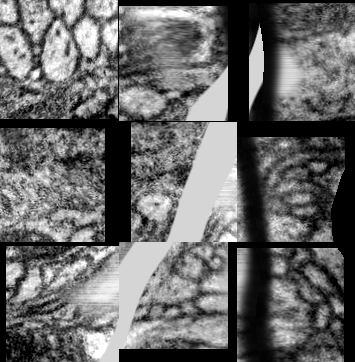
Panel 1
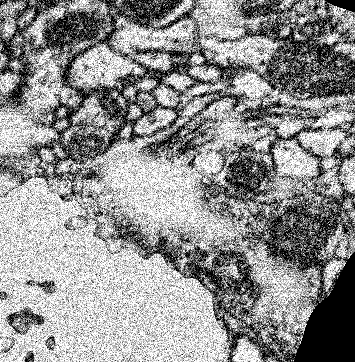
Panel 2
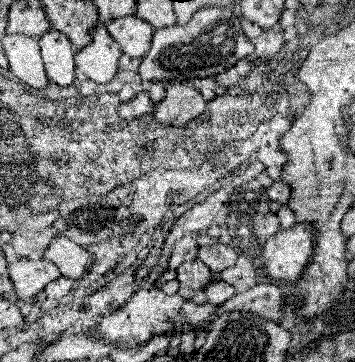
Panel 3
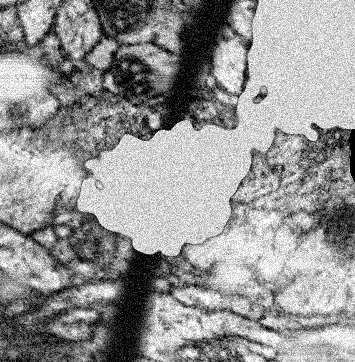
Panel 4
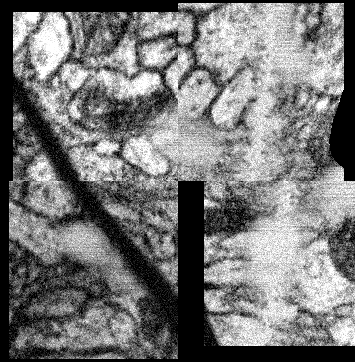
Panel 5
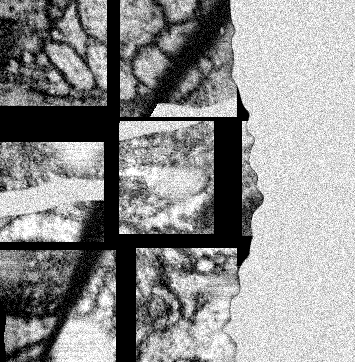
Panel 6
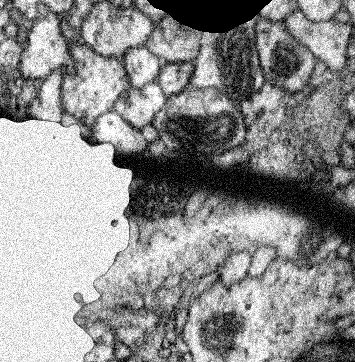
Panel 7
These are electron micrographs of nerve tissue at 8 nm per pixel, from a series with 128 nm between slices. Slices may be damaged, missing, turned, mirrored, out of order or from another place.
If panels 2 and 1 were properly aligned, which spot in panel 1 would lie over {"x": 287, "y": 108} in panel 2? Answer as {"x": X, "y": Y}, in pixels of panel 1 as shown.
{"x": 42, "y": 311}

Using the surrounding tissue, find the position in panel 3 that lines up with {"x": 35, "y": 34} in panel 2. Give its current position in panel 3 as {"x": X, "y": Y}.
{"x": 336, "y": 274}

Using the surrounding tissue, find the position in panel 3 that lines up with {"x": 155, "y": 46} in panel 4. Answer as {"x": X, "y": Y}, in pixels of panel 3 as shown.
{"x": 203, "y": 22}

